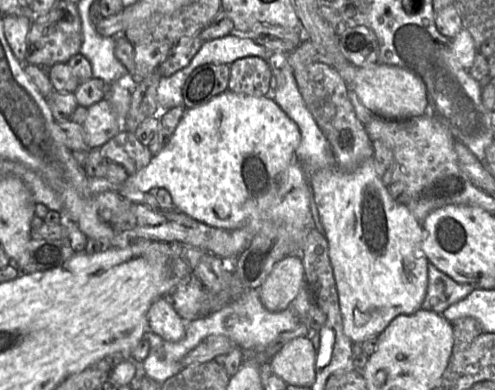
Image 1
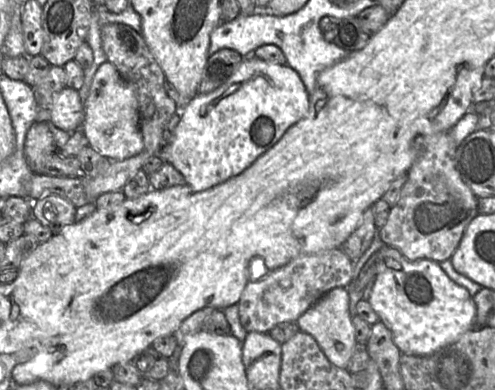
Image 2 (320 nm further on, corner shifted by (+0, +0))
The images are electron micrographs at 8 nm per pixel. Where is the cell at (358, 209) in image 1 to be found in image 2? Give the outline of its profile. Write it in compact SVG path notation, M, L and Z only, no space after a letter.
M389 245L377 252L377 272L368 302L390 330L400 352L409 356L429 356L456 342L475 324L473 297L453 282L438 262L409 261Z

